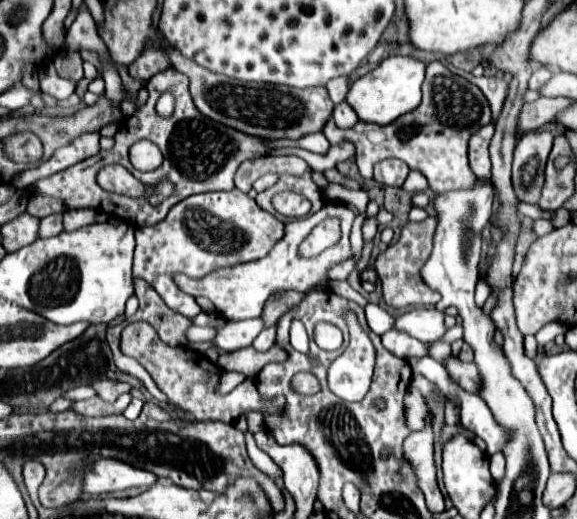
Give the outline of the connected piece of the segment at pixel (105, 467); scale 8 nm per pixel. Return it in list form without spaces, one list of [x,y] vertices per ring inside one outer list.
[[[101,460],[95,462],[85,472],[83,482],[85,482],[85,494],[99,496],[99,494],[111,494],[129,488],[147,490],[157,482],[157,476],[145,470],[137,470],[135,466],[127,466],[123,462]]]

